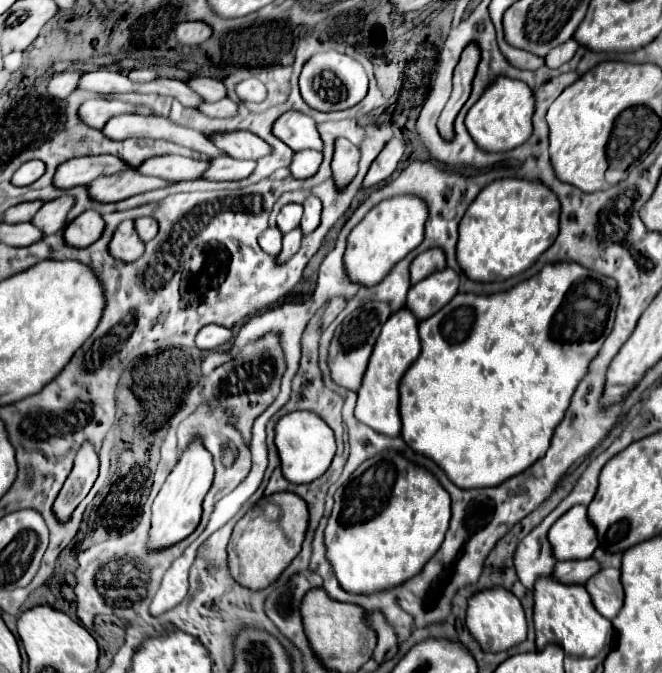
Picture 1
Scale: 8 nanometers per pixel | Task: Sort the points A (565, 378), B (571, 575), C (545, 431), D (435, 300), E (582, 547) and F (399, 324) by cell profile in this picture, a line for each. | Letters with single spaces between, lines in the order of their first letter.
A C
B
D
E
F

